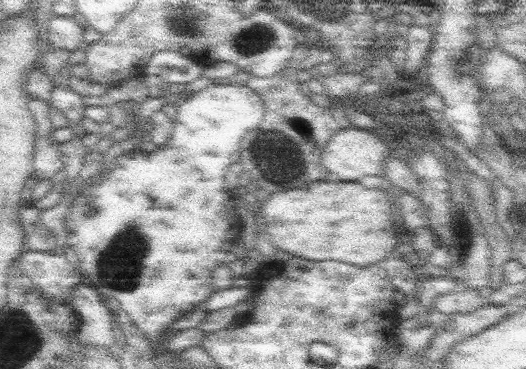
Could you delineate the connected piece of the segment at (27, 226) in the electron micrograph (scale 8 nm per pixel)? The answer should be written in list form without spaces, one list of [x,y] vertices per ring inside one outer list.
[[[34,205],[23,207],[20,213],[21,226],[26,240],[25,252],[48,253],[54,250],[56,236],[42,223],[42,211]]]

